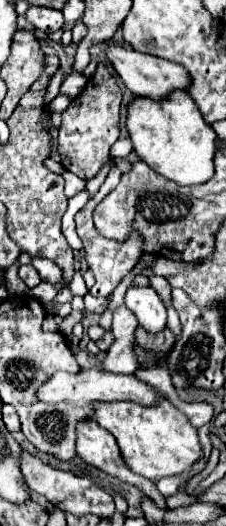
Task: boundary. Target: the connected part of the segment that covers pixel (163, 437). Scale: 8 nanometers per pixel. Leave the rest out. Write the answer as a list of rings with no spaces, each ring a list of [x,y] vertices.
[[[161,400],[159,406],[139,406],[137,402],[93,402],[93,410],[97,424],[115,436],[127,466],[153,482],[189,470],[201,456],[197,430],[169,400]]]

